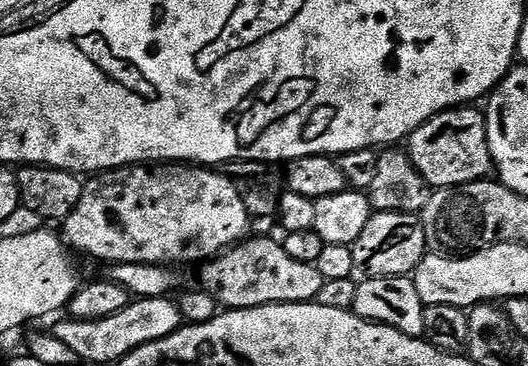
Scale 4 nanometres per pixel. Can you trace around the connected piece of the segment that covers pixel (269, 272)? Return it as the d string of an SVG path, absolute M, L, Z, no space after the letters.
M248 237L204 261L198 267L202 293L210 294L227 310L248 310L258 306L277 306L280 302L309 302L325 289L323 277L314 265L293 260L282 241Z

